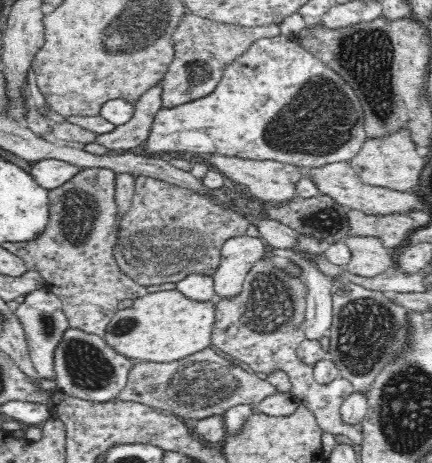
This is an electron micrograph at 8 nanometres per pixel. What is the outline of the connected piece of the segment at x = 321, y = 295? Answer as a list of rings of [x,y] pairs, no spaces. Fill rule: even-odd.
[[[273,250],[271,255],[287,257],[302,269],[302,281],[306,285],[305,321],[301,325],[305,339],[318,341],[325,335],[332,324],[331,292],[333,278],[323,274],[313,266],[311,260],[293,252],[293,250]]]

